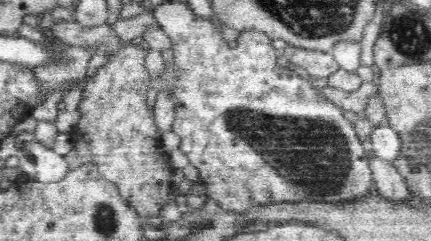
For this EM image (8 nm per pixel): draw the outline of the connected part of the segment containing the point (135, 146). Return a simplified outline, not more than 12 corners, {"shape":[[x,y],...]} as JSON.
{"shape":[[146,46],[88,79],[70,170],[95,165],[143,219],[175,189]]}

